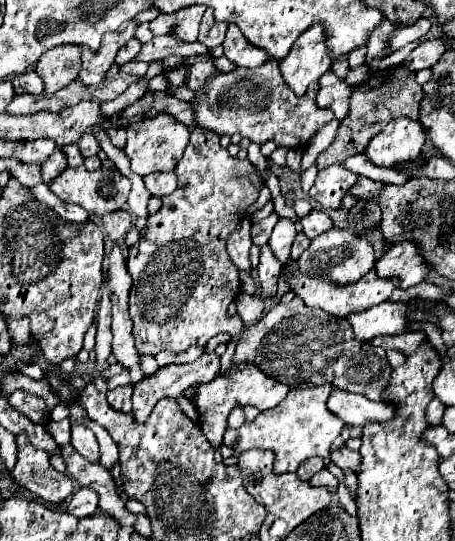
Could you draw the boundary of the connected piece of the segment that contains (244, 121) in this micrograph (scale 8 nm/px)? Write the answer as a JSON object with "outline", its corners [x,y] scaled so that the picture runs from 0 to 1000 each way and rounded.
{"outline":[[[589,111],[585,118],[541,129],[519,126],[505,137],[475,133],[444,170],[431,170],[431,222],[435,233],[466,240],[475,248],[527,248],[554,262],[598,259],[624,274],[659,274],[673,266],[703,233],[734,218],[723,200],[705,200],[695,190],[699,152],[686,152],[668,177],[651,177],[611,129],[611,111]]]}

